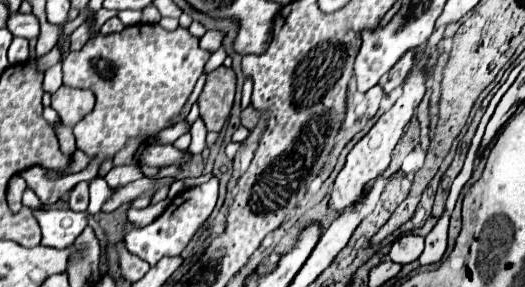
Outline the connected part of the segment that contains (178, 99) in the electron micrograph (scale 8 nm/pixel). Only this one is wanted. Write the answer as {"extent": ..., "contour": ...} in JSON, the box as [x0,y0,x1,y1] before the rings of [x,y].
{"extent":[21,24,211,204],"contour":[[[135,24],[111,36],[91,32],[87,44],[77,52],[69,52],[63,62],[63,84],[69,88],[91,90],[97,98],[95,108],[73,128],[77,148],[83,150],[91,162],[75,176],[51,182],[39,166],[31,166],[21,172],[27,186],[33,188],[43,204],[55,204],[77,182],[95,178],[101,164],[115,158],[129,140],[149,142],[161,130],[173,126],[173,120],[181,116],[209,58],[211,52],[203,50],[199,38],[183,26],[173,32],[159,24]]]}

